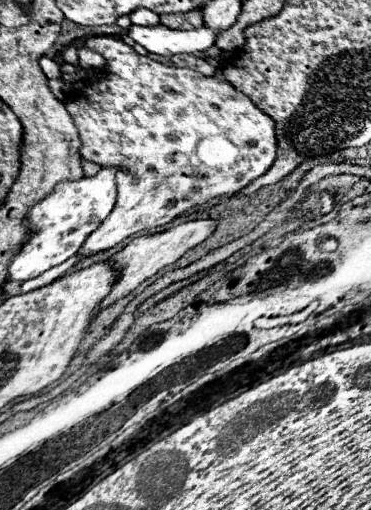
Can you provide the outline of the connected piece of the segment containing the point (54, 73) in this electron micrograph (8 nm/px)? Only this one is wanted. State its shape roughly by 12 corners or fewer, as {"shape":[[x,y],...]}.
{"shape":[[43,56],[41,68],[47,78],[61,76],[59,64]]}

